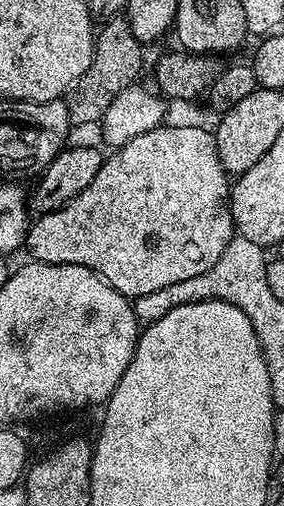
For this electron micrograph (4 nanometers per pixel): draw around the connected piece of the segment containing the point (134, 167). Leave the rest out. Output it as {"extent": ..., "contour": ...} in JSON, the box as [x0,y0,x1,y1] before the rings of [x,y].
{"extent":[26,124,236,299],"contour":[[[164,124],[153,128],[149,132],[143,132],[141,136],[135,136],[114,152],[106,155],[101,172],[93,176],[93,184],[81,192],[73,200],[69,200],[61,208],[57,208],[48,214],[38,215],[28,225],[26,249],[31,249],[30,257],[37,262],[48,262],[49,264],[77,264],[89,268],[95,274],[101,275],[108,284],[117,288],[129,299],[140,298],[149,292],[157,292],[157,288],[169,288],[169,284],[178,284],[180,280],[190,280],[193,276],[201,276],[201,272],[209,272],[221,252],[225,252],[225,244],[236,237],[235,221],[231,215],[231,182],[227,170],[221,164],[217,156],[217,144],[215,135],[210,129],[202,130],[199,126],[170,126]]]}

